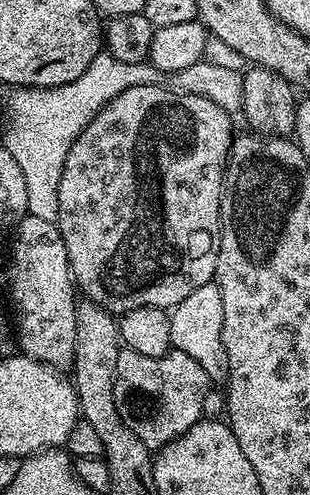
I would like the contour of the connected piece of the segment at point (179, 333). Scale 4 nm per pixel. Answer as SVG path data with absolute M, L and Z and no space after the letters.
M215 283L198 287L191 291L183 303L174 305L169 313L171 323L171 343L176 352L191 355L199 367L207 374L214 386L224 387L229 384L227 367L227 347L223 347L223 295Z

